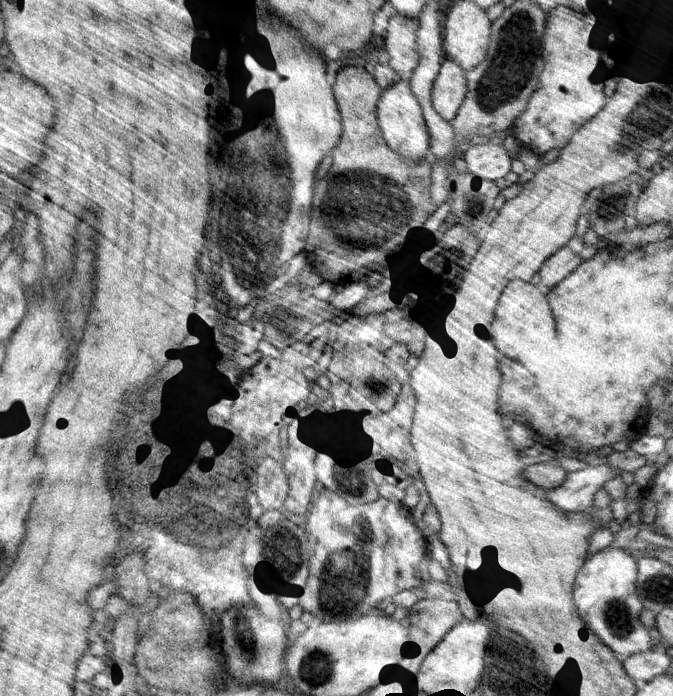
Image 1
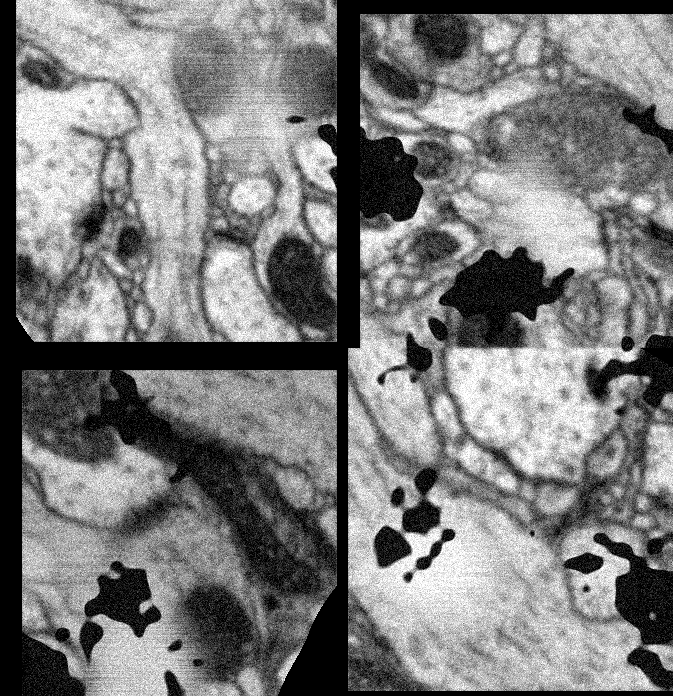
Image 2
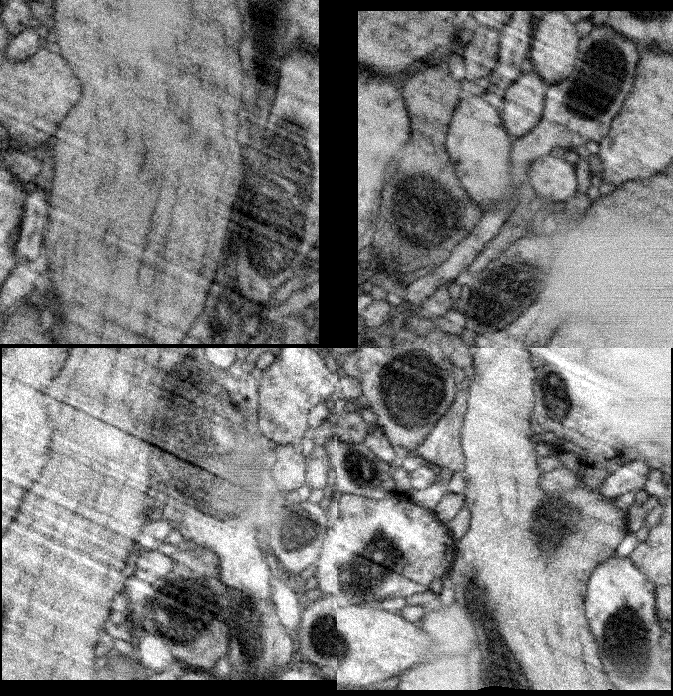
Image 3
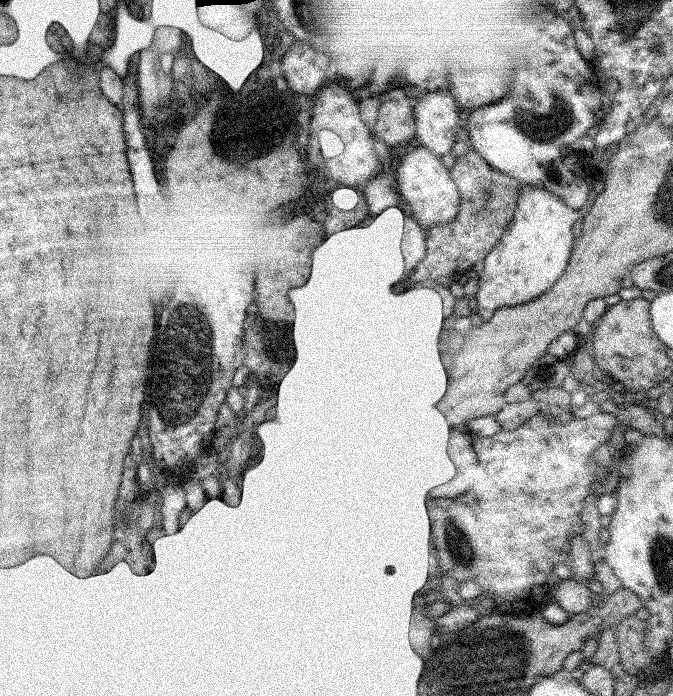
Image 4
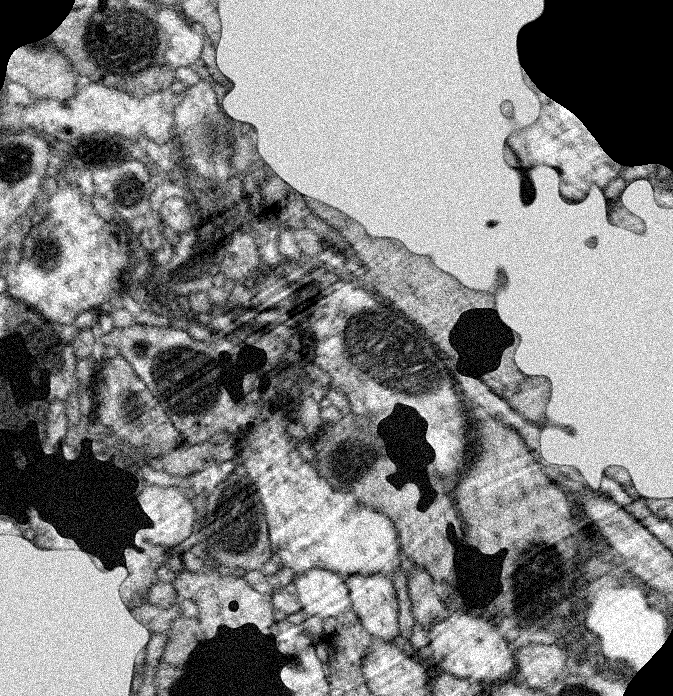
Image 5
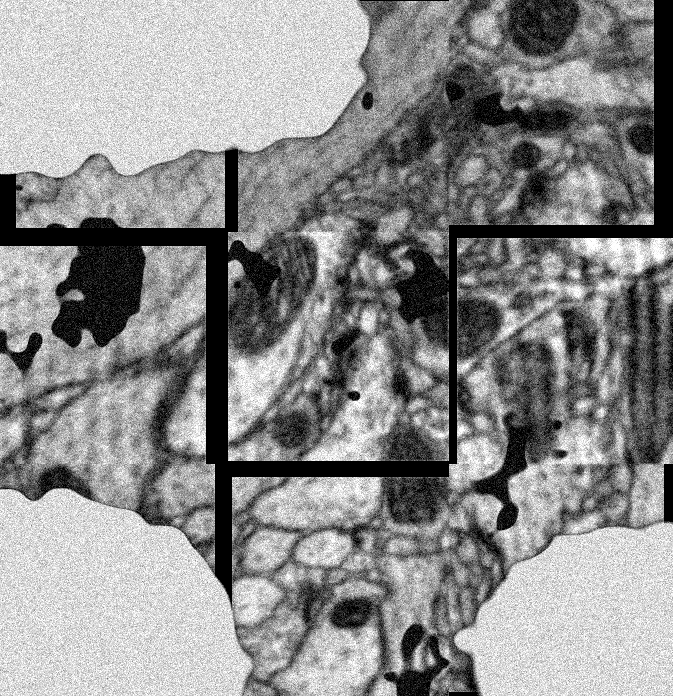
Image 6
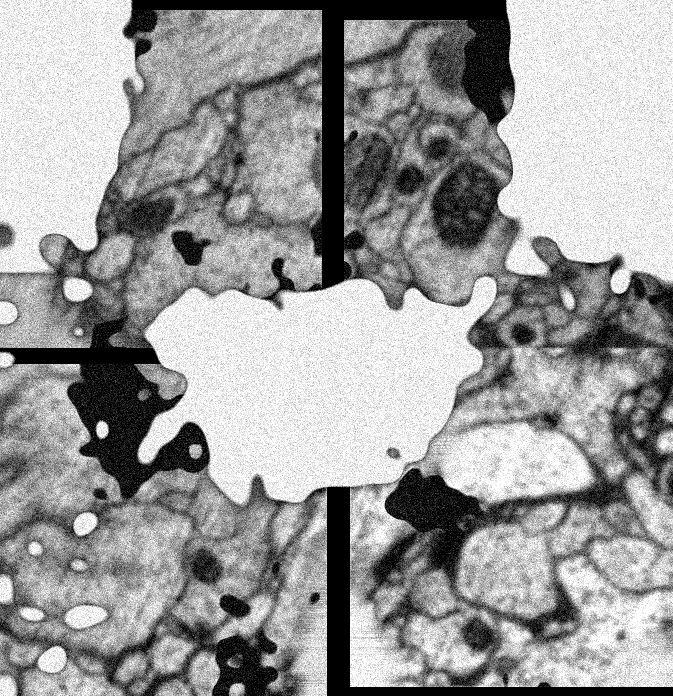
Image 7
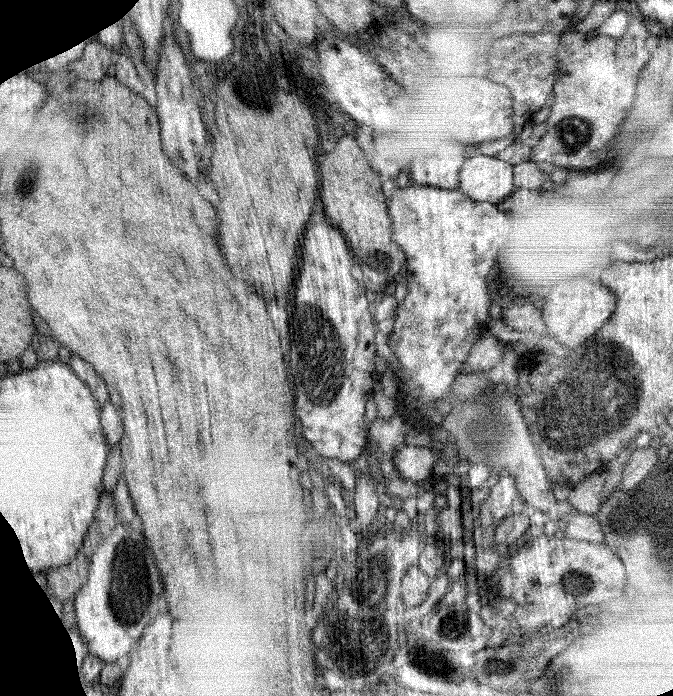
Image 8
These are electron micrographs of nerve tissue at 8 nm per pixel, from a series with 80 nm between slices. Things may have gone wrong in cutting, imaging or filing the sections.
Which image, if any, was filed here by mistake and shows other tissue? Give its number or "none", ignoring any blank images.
7

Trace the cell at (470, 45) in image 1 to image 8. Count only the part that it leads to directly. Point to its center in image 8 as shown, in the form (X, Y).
(477, 108)

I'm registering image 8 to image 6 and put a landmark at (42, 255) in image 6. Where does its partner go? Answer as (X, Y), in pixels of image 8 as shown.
(70, 264)

